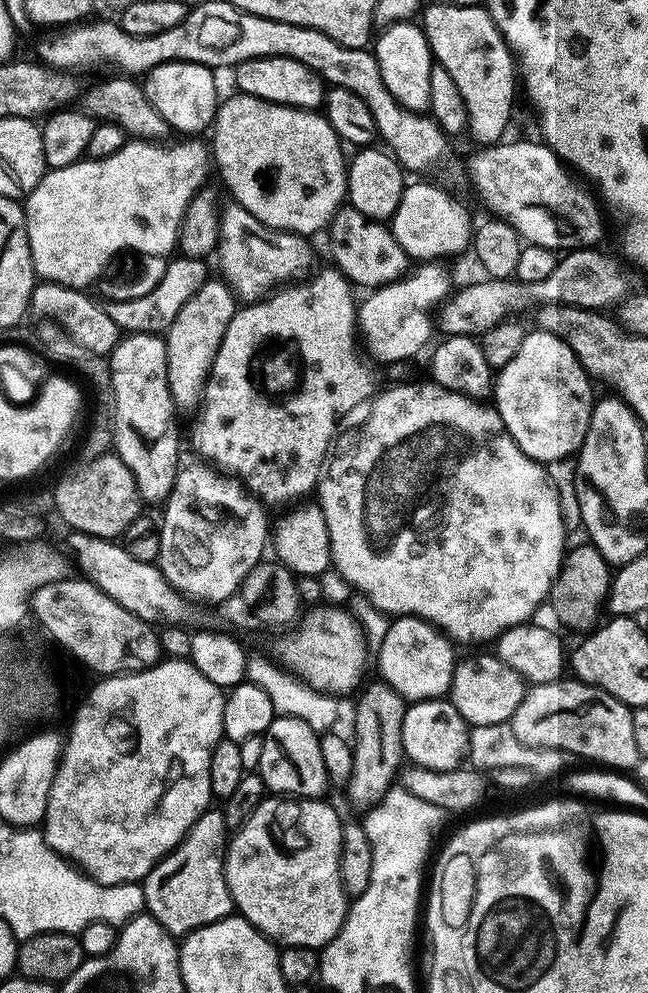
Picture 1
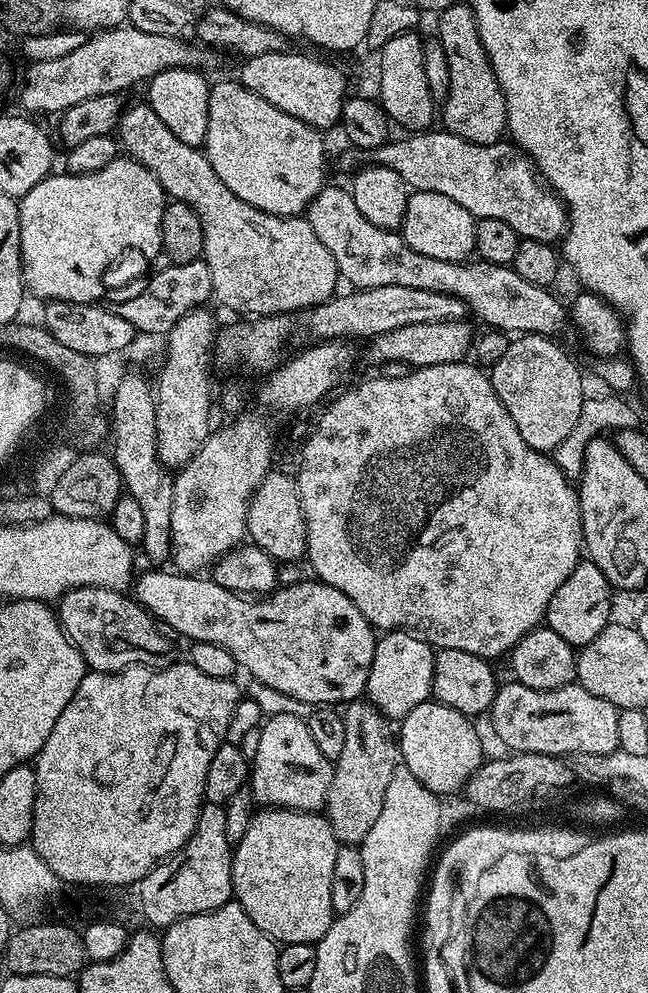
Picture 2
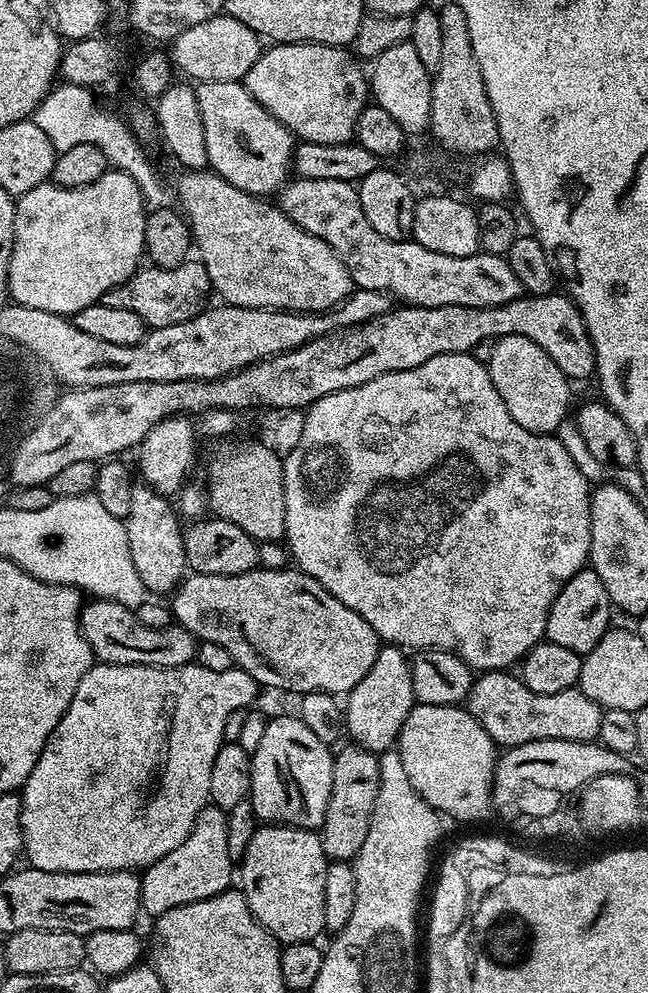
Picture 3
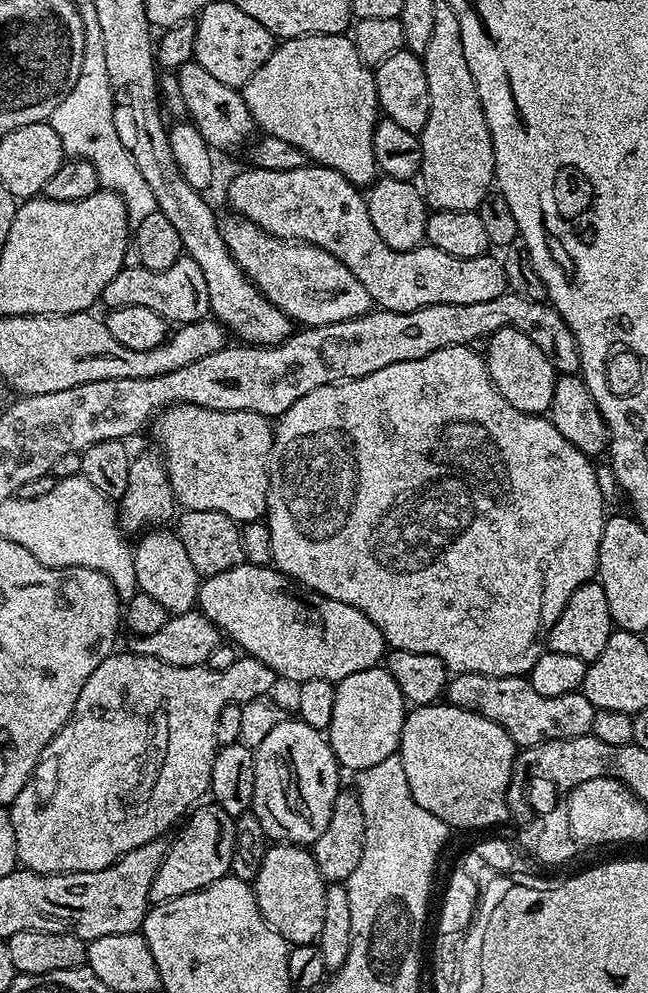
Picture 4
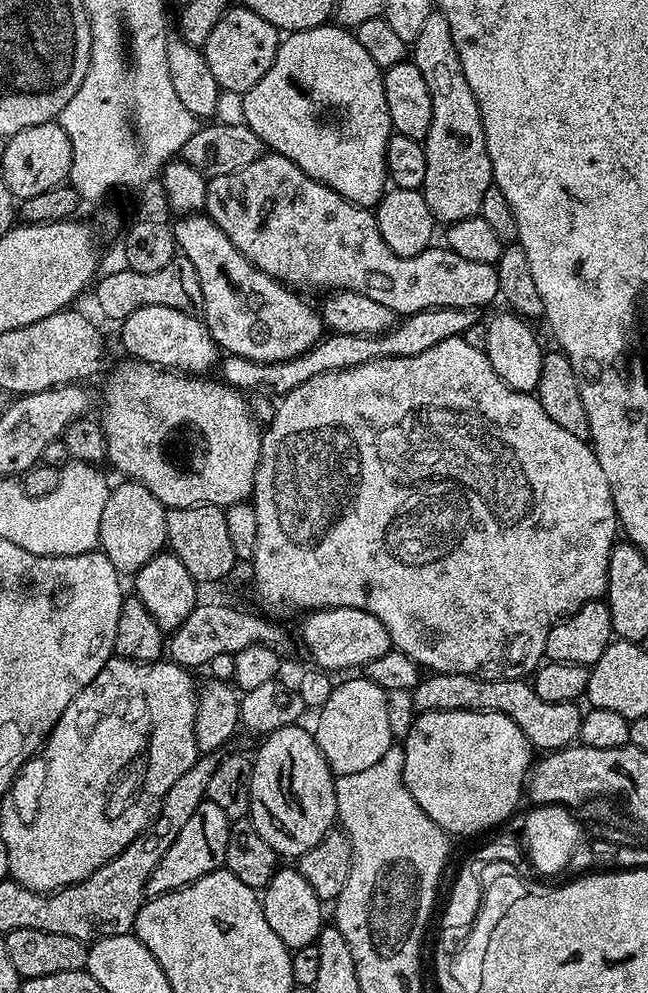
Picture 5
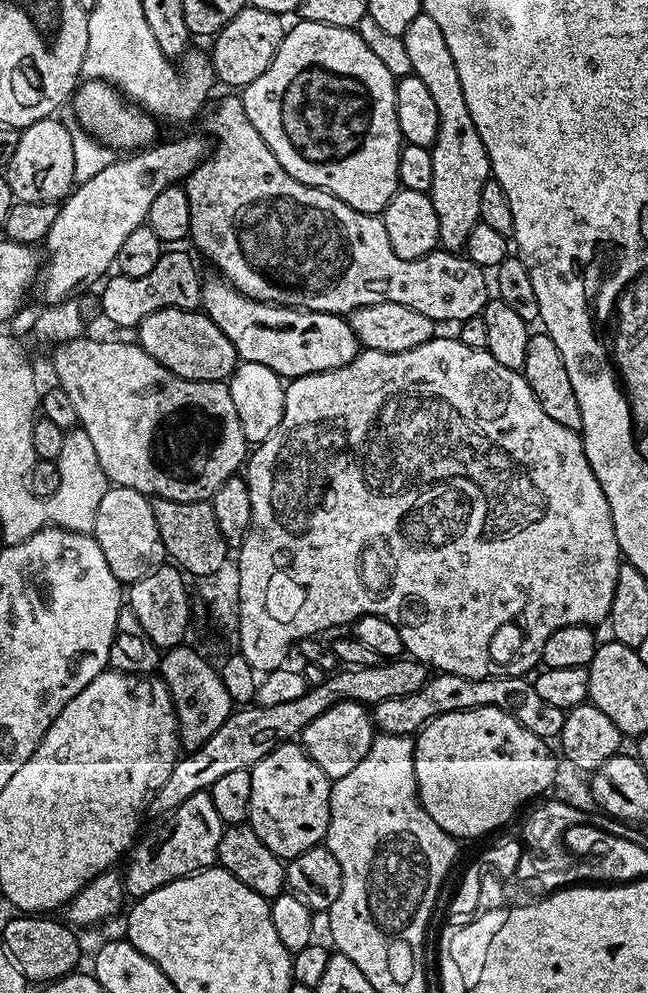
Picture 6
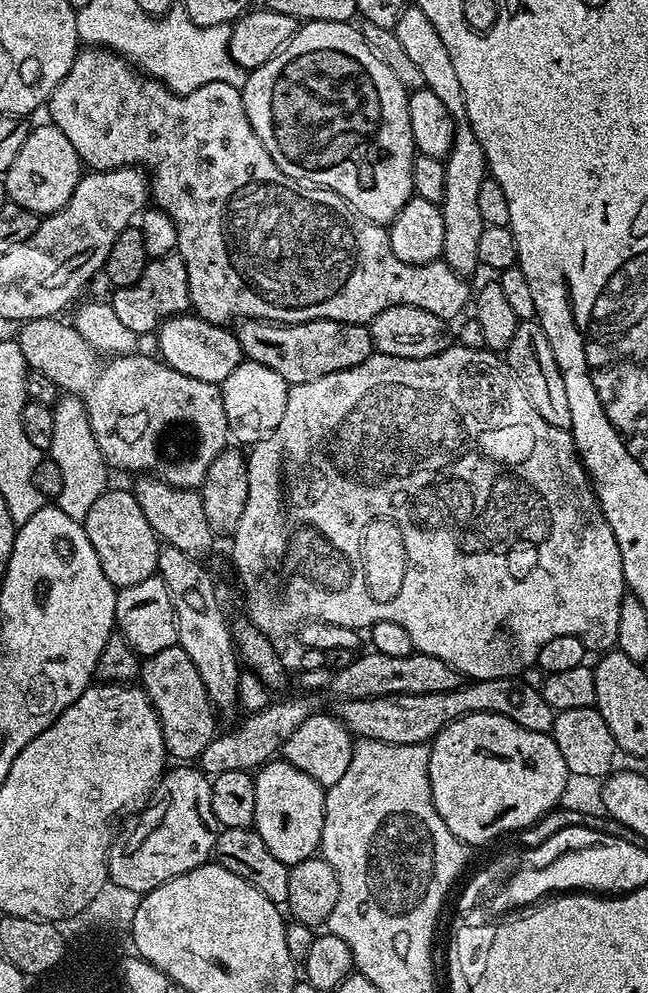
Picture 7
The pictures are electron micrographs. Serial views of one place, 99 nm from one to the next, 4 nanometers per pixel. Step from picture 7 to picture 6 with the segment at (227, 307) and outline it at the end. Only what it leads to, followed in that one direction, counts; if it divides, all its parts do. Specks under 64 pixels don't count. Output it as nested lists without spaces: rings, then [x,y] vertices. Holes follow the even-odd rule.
[[[84,80],[77,87],[71,101],[70,109],[76,115],[75,123],[83,128],[92,139],[113,150],[143,150],[157,143],[157,117],[144,111],[138,104],[132,103],[124,93],[104,80]],[[236,94],[228,95],[232,96],[222,97],[216,105],[213,103],[207,109],[209,112],[208,117],[206,117],[207,112],[203,117],[203,120],[205,119],[203,131],[214,141],[214,147],[211,149],[208,159],[203,160],[189,174],[187,180],[183,181],[182,187],[190,202],[190,230],[188,231],[190,244],[193,244],[220,271],[217,273],[232,287],[237,288],[243,296],[249,296],[251,300],[261,300],[267,304],[281,304],[283,308],[299,308],[305,312],[351,314],[356,308],[374,306],[378,302],[398,302],[398,306],[410,306],[410,310],[418,310],[418,314],[426,314],[426,318],[437,322],[443,322],[443,320],[461,322],[483,313],[490,299],[490,280],[489,277],[488,280],[484,277],[487,276],[485,269],[479,268],[474,261],[468,259],[467,255],[443,250],[437,250],[413,260],[398,258],[398,254],[394,254],[394,246],[390,246],[386,226],[379,215],[354,210],[334,194],[290,178],[290,174],[286,174],[286,170],[282,170],[278,158],[274,158],[270,146],[266,146],[266,142],[262,142],[262,134],[258,134],[258,130],[254,130],[254,126],[250,122],[250,118],[246,118],[243,99]]]

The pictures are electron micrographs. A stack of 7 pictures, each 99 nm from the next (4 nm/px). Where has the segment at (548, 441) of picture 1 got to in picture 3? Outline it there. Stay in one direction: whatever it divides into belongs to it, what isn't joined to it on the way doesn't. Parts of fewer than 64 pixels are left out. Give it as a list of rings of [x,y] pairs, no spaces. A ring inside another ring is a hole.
[[[503,336],[501,340],[495,341],[493,353],[486,363],[486,371],[488,380],[494,382],[496,396],[502,398],[504,411],[510,414],[510,418],[514,422],[518,422],[518,426],[522,430],[526,430],[530,434],[552,434],[569,419],[568,403],[572,400],[573,385],[568,376],[562,374],[562,370],[558,370],[554,358],[550,358],[550,354],[546,354],[546,350],[542,350],[542,346],[530,342],[530,338]]]

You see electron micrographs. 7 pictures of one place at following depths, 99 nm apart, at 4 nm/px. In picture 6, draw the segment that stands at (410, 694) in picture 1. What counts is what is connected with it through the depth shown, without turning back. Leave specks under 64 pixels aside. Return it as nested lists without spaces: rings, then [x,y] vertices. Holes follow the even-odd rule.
[[[343,700],[330,710],[318,714],[310,726],[306,726],[300,733],[298,740],[303,750],[313,762],[326,774],[328,779],[335,782],[346,778],[362,758],[366,758],[366,750],[370,750],[372,737],[374,735],[374,721],[372,713],[365,705],[354,702],[353,700]]]

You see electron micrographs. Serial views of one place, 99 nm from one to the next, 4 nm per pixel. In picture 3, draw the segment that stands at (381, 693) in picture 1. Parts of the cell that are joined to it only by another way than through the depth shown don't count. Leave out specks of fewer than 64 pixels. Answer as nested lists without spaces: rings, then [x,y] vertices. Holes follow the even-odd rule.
[[[351,746],[335,753],[332,762],[332,793],[326,806],[326,818],[323,828],[319,829],[320,841],[326,850],[329,861],[355,861],[362,850],[362,842],[366,842],[366,834],[370,834],[370,818],[374,814],[374,802],[378,802],[378,786],[380,785],[380,762],[375,752],[367,752],[365,748]]]

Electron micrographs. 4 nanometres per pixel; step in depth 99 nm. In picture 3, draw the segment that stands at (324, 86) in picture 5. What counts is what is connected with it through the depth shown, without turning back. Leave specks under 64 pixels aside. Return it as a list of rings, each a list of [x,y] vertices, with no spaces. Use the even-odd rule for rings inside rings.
[[[272,44],[261,51],[242,83],[275,120],[292,131],[297,141],[347,144],[355,137],[358,118],[370,100],[370,80],[359,66],[347,47]]]

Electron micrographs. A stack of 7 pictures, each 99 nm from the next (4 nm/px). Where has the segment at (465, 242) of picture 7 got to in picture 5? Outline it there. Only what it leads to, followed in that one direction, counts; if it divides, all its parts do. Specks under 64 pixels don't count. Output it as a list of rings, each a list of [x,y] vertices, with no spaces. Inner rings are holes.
[[[433,10],[430,18],[426,18],[422,31],[410,46],[410,59],[418,66],[422,79],[430,90],[430,106],[434,106],[434,114],[430,118],[430,130],[422,141],[426,154],[426,178],[422,189],[426,206],[430,206],[433,221],[440,223],[441,220],[441,225],[444,226],[458,222],[462,218],[479,216],[482,198],[486,195],[486,190],[494,184],[492,163],[486,150],[486,138],[474,90],[470,90],[470,82],[466,82],[466,74],[462,74],[462,62],[454,46],[454,38],[450,34],[450,22],[446,22],[441,12]]]

